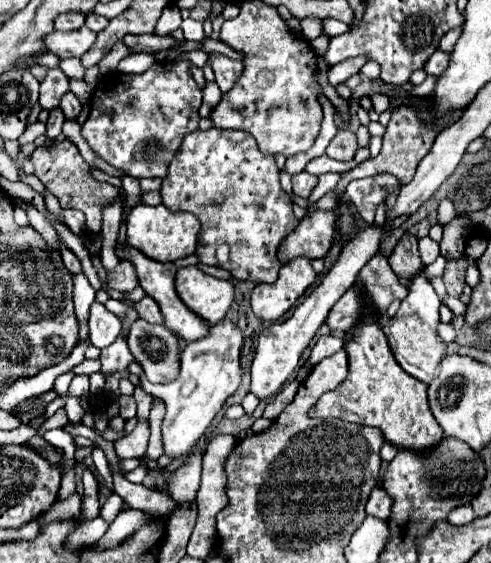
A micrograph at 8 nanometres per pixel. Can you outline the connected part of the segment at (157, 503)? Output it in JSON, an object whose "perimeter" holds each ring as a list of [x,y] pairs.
{"perimeter":[[[114,474],[115,492],[131,506],[137,510],[143,510],[151,518],[167,518],[169,512],[177,508],[177,504],[167,496],[165,492],[151,490],[143,484],[131,484],[123,476]]]}

